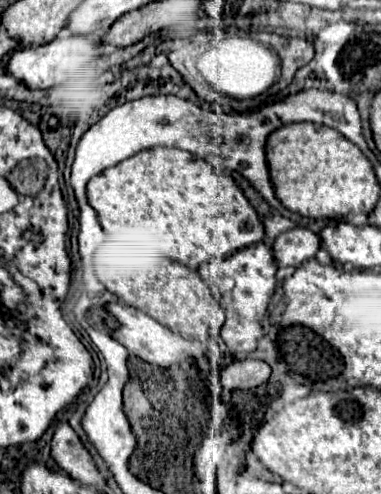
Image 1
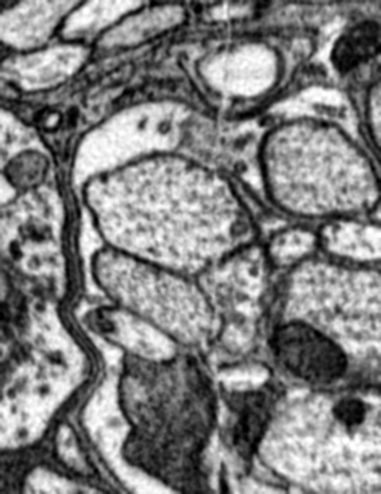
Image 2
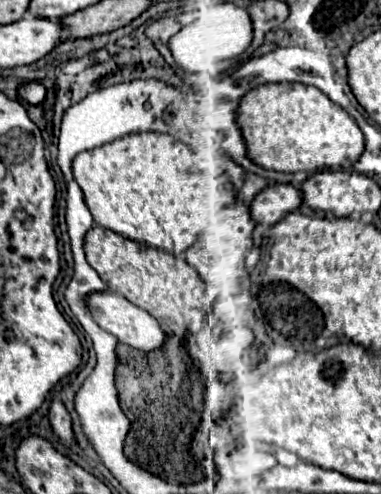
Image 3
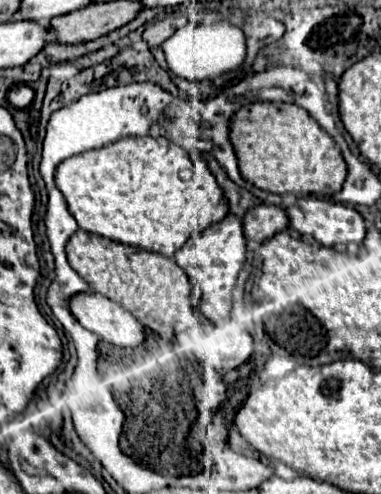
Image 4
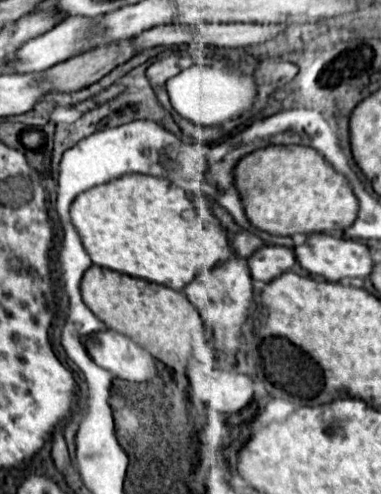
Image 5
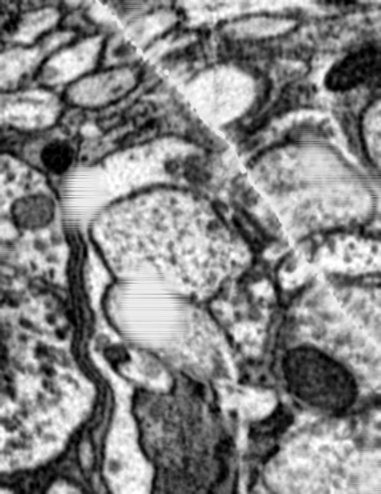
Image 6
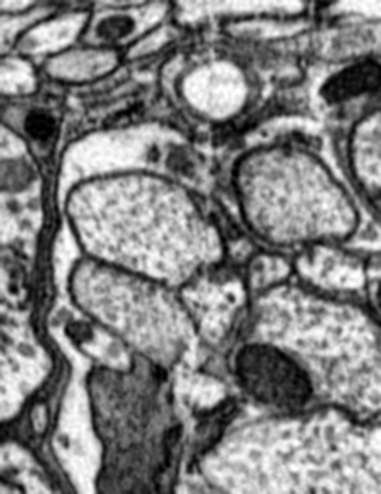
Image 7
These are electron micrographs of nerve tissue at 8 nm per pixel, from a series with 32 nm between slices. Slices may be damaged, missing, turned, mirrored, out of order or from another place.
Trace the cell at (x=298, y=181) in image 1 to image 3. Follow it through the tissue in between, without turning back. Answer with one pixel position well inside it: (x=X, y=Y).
(x=292, y=128)

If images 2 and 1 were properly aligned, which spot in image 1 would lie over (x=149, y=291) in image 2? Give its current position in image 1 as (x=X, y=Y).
(x=147, y=281)

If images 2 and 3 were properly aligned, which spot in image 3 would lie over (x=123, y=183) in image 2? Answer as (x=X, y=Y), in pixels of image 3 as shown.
(x=112, y=159)

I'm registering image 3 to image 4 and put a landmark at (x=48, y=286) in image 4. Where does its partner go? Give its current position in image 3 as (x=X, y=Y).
(x=66, y=283)

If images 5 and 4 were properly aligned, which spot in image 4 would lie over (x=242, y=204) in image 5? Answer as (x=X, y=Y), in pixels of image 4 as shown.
(x=234, y=159)

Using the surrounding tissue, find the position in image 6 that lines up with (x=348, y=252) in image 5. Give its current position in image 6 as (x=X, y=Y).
(x=369, y=250)

